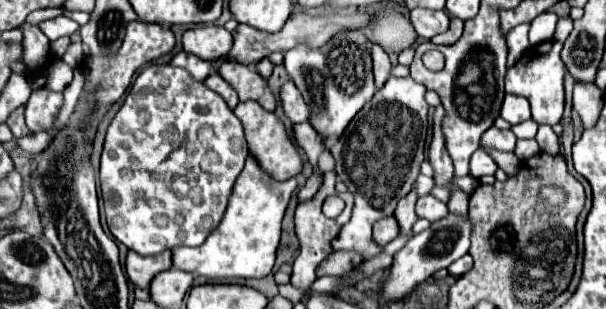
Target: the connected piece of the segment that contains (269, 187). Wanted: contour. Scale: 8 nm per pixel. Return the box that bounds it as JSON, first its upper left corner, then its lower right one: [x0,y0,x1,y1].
[173,155,295,279]

